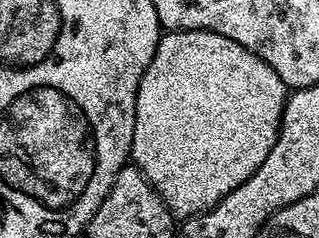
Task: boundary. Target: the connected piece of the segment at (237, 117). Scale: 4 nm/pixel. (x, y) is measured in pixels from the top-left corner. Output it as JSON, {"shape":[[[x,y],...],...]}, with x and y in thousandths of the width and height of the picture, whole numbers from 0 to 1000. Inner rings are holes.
{"shape":[[[639,118],[633,126],[517,130],[483,210],[483,244],[470,244],[470,277],[458,277],[458,311],[445,311],[445,345],[433,361],[411,685],[439,710],[439,727],[470,765],[470,782],[483,782],[483,798],[508,832],[508,849],[520,849],[520,866],[539,887],[542,912],[624,908],[627,895],[661,882],[683,849],[696,849],[696,832],[708,832],[708,815],[721,815],[727,798],[746,798],[746,782],[759,782],[759,765],[787,748],[809,714],[809,697],[821,697],[821,681],[834,681],[846,630],[859,630],[865,609],[865,584],[878,559],[878,500],[906,399],[906,374],[884,345],[884,328],[871,328],[871,311],[859,311],[859,294],[834,261],[821,261],[821,244],[809,244],[809,227],[796,227],[784,210],[771,210],[771,193],[734,176],[734,160],[708,160],[696,143],[671,143]]]}

